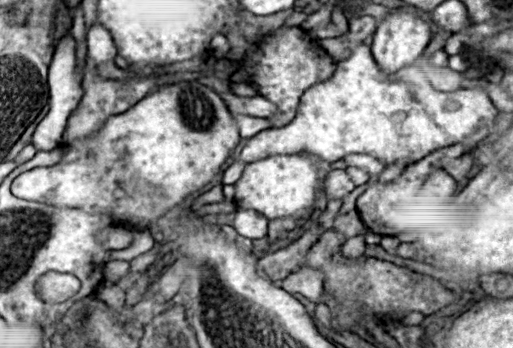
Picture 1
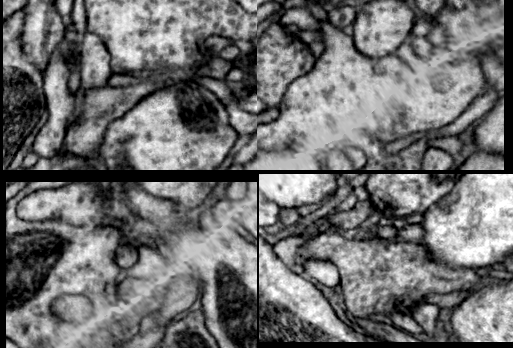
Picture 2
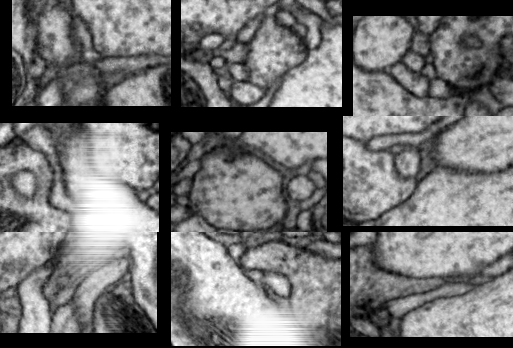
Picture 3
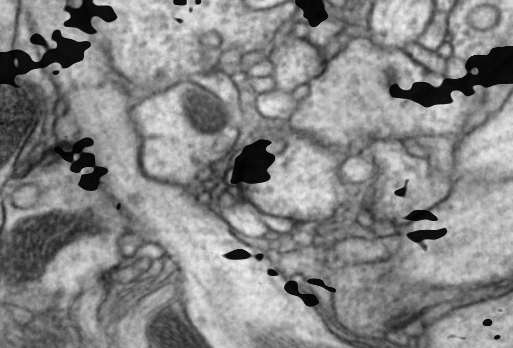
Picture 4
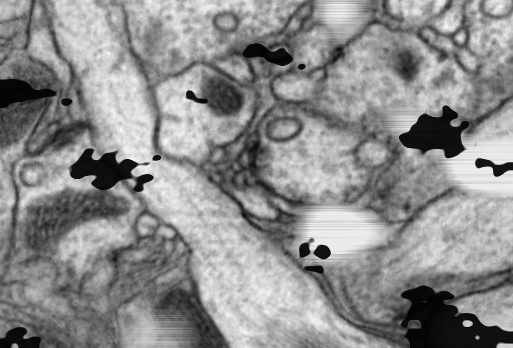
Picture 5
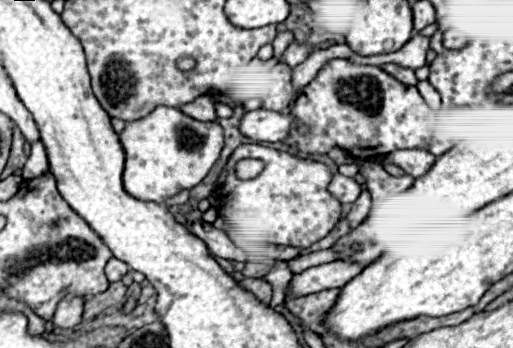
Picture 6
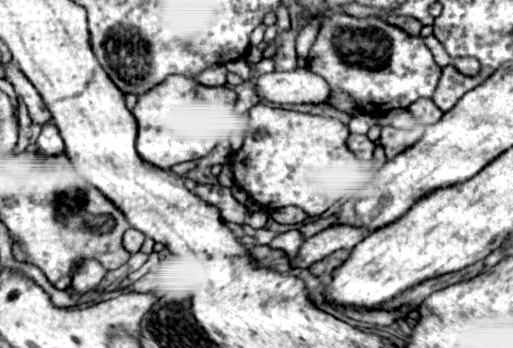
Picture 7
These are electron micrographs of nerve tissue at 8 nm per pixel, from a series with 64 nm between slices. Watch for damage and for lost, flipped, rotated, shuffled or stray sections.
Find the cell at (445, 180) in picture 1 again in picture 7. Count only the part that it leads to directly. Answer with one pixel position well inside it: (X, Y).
(424, 110)

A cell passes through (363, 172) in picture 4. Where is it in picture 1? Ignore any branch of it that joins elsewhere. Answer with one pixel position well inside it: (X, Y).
(338, 186)

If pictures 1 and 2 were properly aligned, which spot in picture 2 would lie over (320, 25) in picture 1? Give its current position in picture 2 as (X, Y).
(300, 19)

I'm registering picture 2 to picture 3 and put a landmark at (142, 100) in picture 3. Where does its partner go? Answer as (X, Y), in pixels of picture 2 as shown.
(161, 118)

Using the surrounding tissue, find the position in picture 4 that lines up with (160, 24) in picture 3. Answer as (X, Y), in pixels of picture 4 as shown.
(177, 42)

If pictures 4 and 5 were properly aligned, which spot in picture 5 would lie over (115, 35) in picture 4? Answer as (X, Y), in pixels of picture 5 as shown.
(131, 16)

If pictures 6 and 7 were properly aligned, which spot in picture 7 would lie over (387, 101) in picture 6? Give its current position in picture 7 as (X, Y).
(394, 57)

